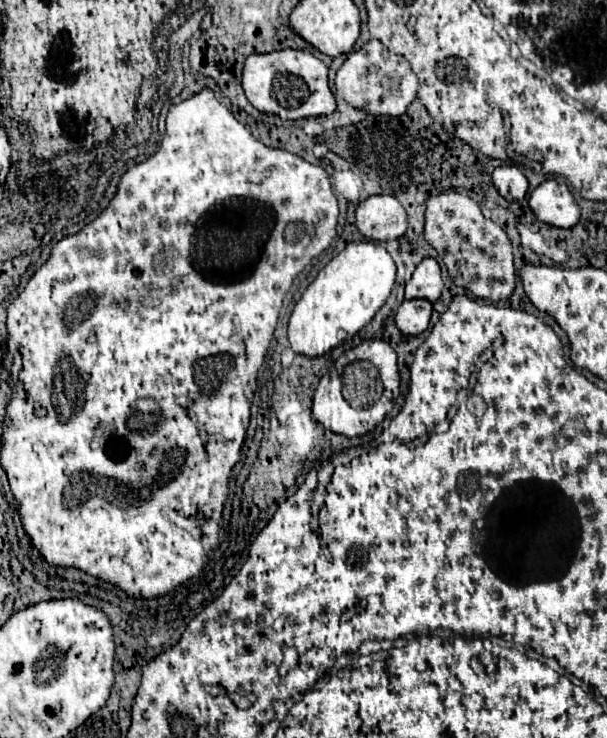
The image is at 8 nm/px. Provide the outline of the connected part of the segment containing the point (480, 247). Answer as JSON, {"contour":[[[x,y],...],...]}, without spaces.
{"contour":[[[455,190],[431,196],[425,210],[425,240],[439,252],[457,286],[491,302],[507,300],[513,294],[515,268],[511,242],[501,226],[483,216],[479,202],[471,196]]]}

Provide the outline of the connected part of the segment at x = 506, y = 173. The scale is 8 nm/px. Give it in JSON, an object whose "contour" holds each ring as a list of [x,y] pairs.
{"contour":[[[499,166],[493,172],[493,184],[505,200],[523,200],[529,188],[527,178],[517,166]]]}

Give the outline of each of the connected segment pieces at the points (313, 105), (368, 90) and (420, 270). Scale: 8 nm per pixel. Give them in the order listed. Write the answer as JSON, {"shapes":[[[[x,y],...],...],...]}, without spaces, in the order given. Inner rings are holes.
{"shapes":[[[[285,48],[269,54],[251,54],[243,68],[243,90],[259,112],[277,114],[281,120],[327,116],[335,112],[335,98],[327,84],[327,66],[305,50]]],[[[369,40],[361,50],[351,52],[345,64],[337,70],[335,88],[337,92],[343,94],[345,102],[349,102],[353,108],[359,108],[371,114],[401,116],[417,96],[419,84],[417,84],[417,76],[413,74],[413,70],[409,68],[403,56],[385,52],[379,40]]],[[[425,258],[405,286],[405,298],[425,298],[435,302],[443,292],[443,276],[435,258]]]]}

